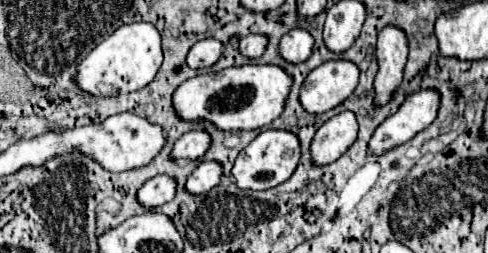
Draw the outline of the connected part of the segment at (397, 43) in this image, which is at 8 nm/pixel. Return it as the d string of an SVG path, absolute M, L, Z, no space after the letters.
M385 26L377 38L379 72L373 82L375 106L387 104L401 86L403 68L407 62L407 38L403 30Z

